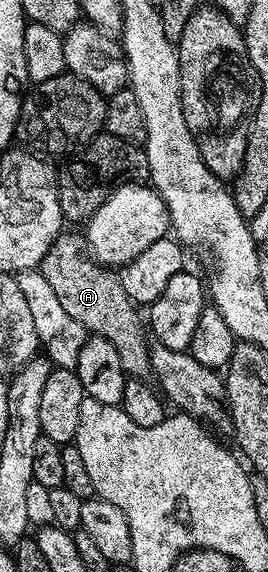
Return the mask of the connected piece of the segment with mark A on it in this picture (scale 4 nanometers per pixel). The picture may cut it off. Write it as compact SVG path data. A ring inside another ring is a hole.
M62 232L58 234L49 251L43 256L39 269L47 280L47 284L51 284L55 296L59 296L59 304L63 304L63 312L67 312L71 320L79 320L79 324L83 324L83 328L90 335L98 334L103 336L103 340L111 340L111 344L115 344L115 352L119 352L119 361L123 363L123 368L129 378L145 380L150 377L149 348L151 342L147 337L142 315L141 318L137 315L138 307L129 299L127 292L123 292L120 277L112 269L91 260L87 253L87 243L80 233Z

